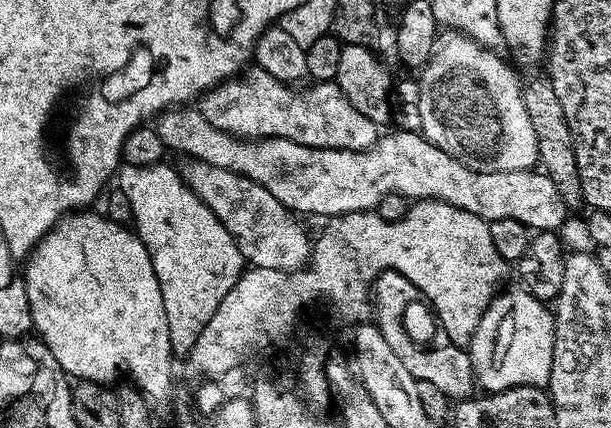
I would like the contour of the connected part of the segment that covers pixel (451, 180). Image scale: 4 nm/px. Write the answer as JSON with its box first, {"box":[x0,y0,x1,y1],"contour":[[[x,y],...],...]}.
{"box":[155,106,567,232],"contour":[[[181,106],[156,116],[155,126],[163,145],[170,152],[178,151],[181,157],[207,161],[207,165],[217,165],[219,169],[229,169],[231,173],[246,175],[251,181],[263,185],[271,197],[275,197],[294,213],[305,215],[325,215],[336,217],[363,211],[372,212],[388,194],[401,194],[407,200],[442,199],[447,205],[455,205],[475,217],[491,224],[504,219],[519,221],[526,229],[556,232],[565,223],[567,208],[555,181],[540,170],[512,171],[511,173],[483,173],[463,165],[443,149],[431,145],[420,130],[395,131],[391,135],[382,134],[377,142],[365,151],[339,151],[326,147],[308,147],[290,139],[247,139],[232,135],[223,129],[215,129],[199,109]]]}

